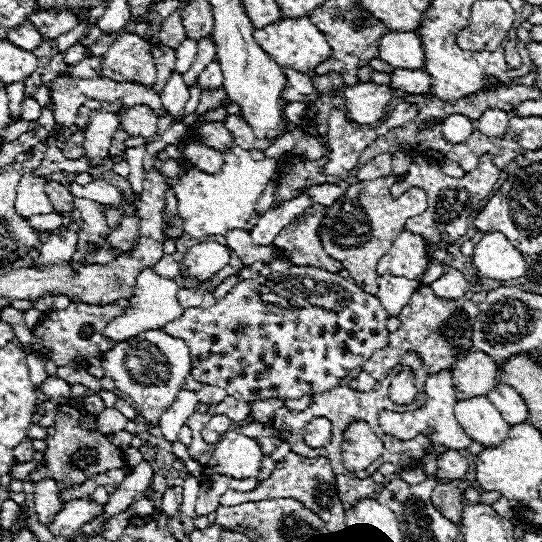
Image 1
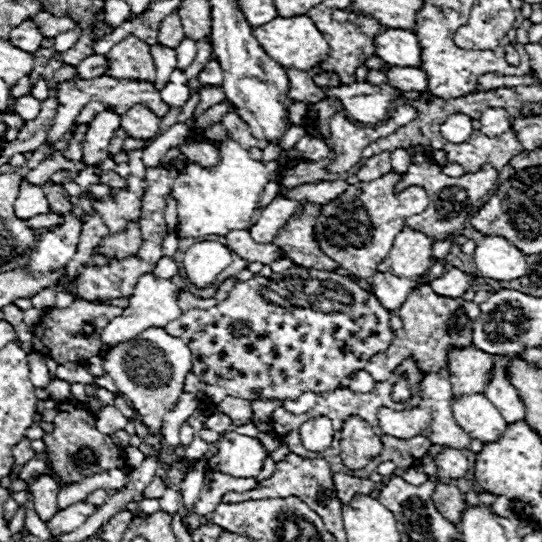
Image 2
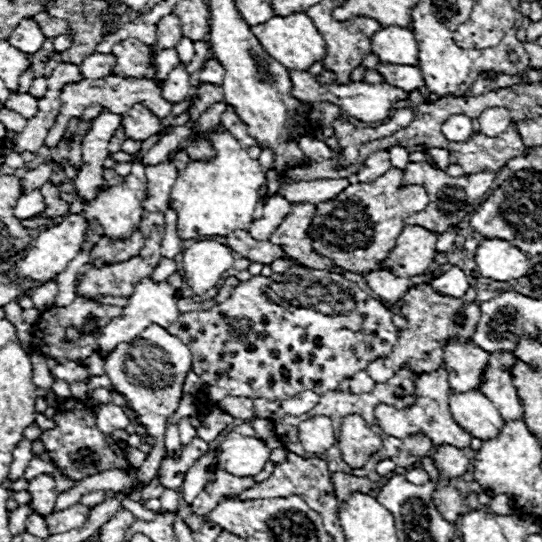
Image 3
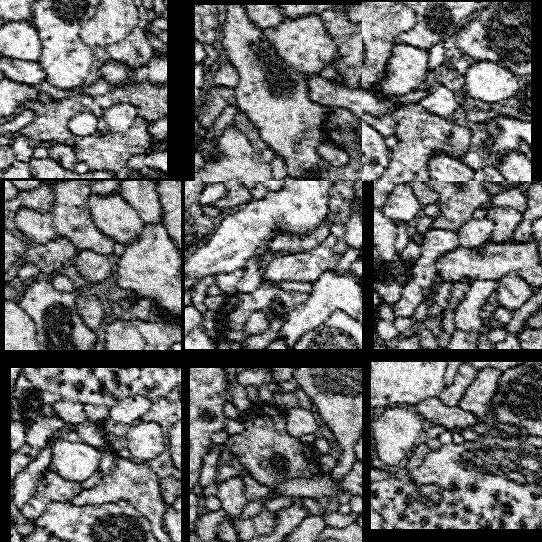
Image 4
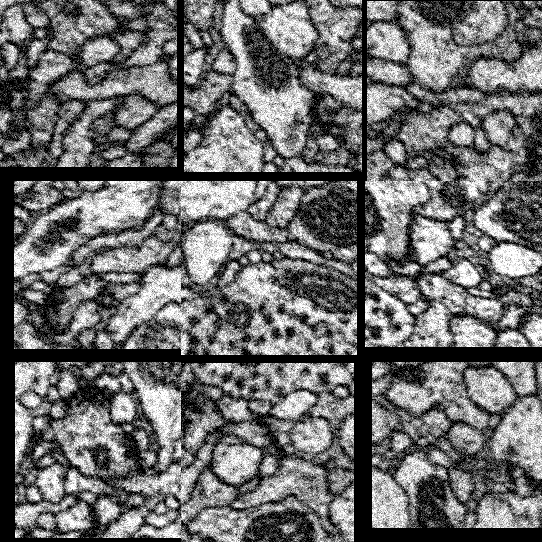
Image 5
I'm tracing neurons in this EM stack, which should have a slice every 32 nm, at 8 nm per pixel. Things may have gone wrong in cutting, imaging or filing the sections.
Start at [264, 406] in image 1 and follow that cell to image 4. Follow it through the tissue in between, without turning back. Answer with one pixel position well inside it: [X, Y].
[96, 413]

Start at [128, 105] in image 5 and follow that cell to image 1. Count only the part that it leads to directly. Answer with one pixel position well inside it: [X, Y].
[138, 121]

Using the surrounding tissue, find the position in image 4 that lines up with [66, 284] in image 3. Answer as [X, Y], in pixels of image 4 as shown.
[251, 271]

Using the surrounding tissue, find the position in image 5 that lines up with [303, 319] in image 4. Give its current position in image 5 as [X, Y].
[133, 312]

